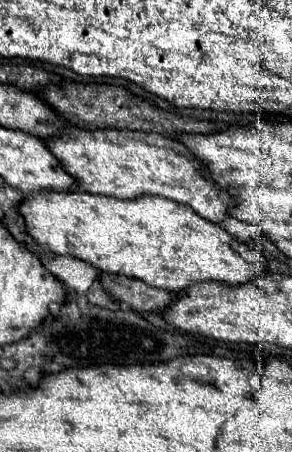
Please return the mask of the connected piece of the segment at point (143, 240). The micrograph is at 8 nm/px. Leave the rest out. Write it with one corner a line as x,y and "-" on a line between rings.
41,191
27,195
19,211
27,219
29,233
39,241
39,245
49,245
51,253
71,255
91,263
101,271
137,277
153,287
185,291
201,281
217,281
235,287
259,279
261,275
265,275
269,267
269,261
263,253
237,241
217,223
211,223
201,215
197,215
191,207
179,205
165,197
141,197
125,201
107,195
91,195
85,191
67,191
67,193

